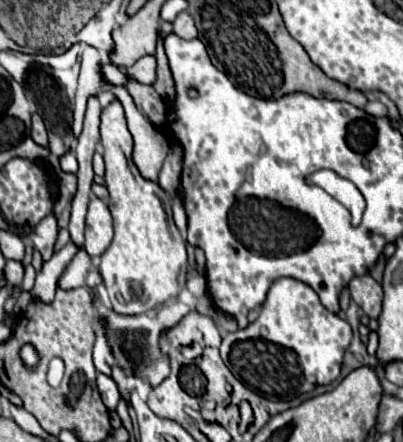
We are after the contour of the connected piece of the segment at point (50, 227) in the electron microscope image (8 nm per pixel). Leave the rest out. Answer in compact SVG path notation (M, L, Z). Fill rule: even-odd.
M49 213L33 231L33 243L35 249L43 255L45 261L49 261L55 253L55 241L59 235L59 225L57 225L57 217L53 217L53 213Z

